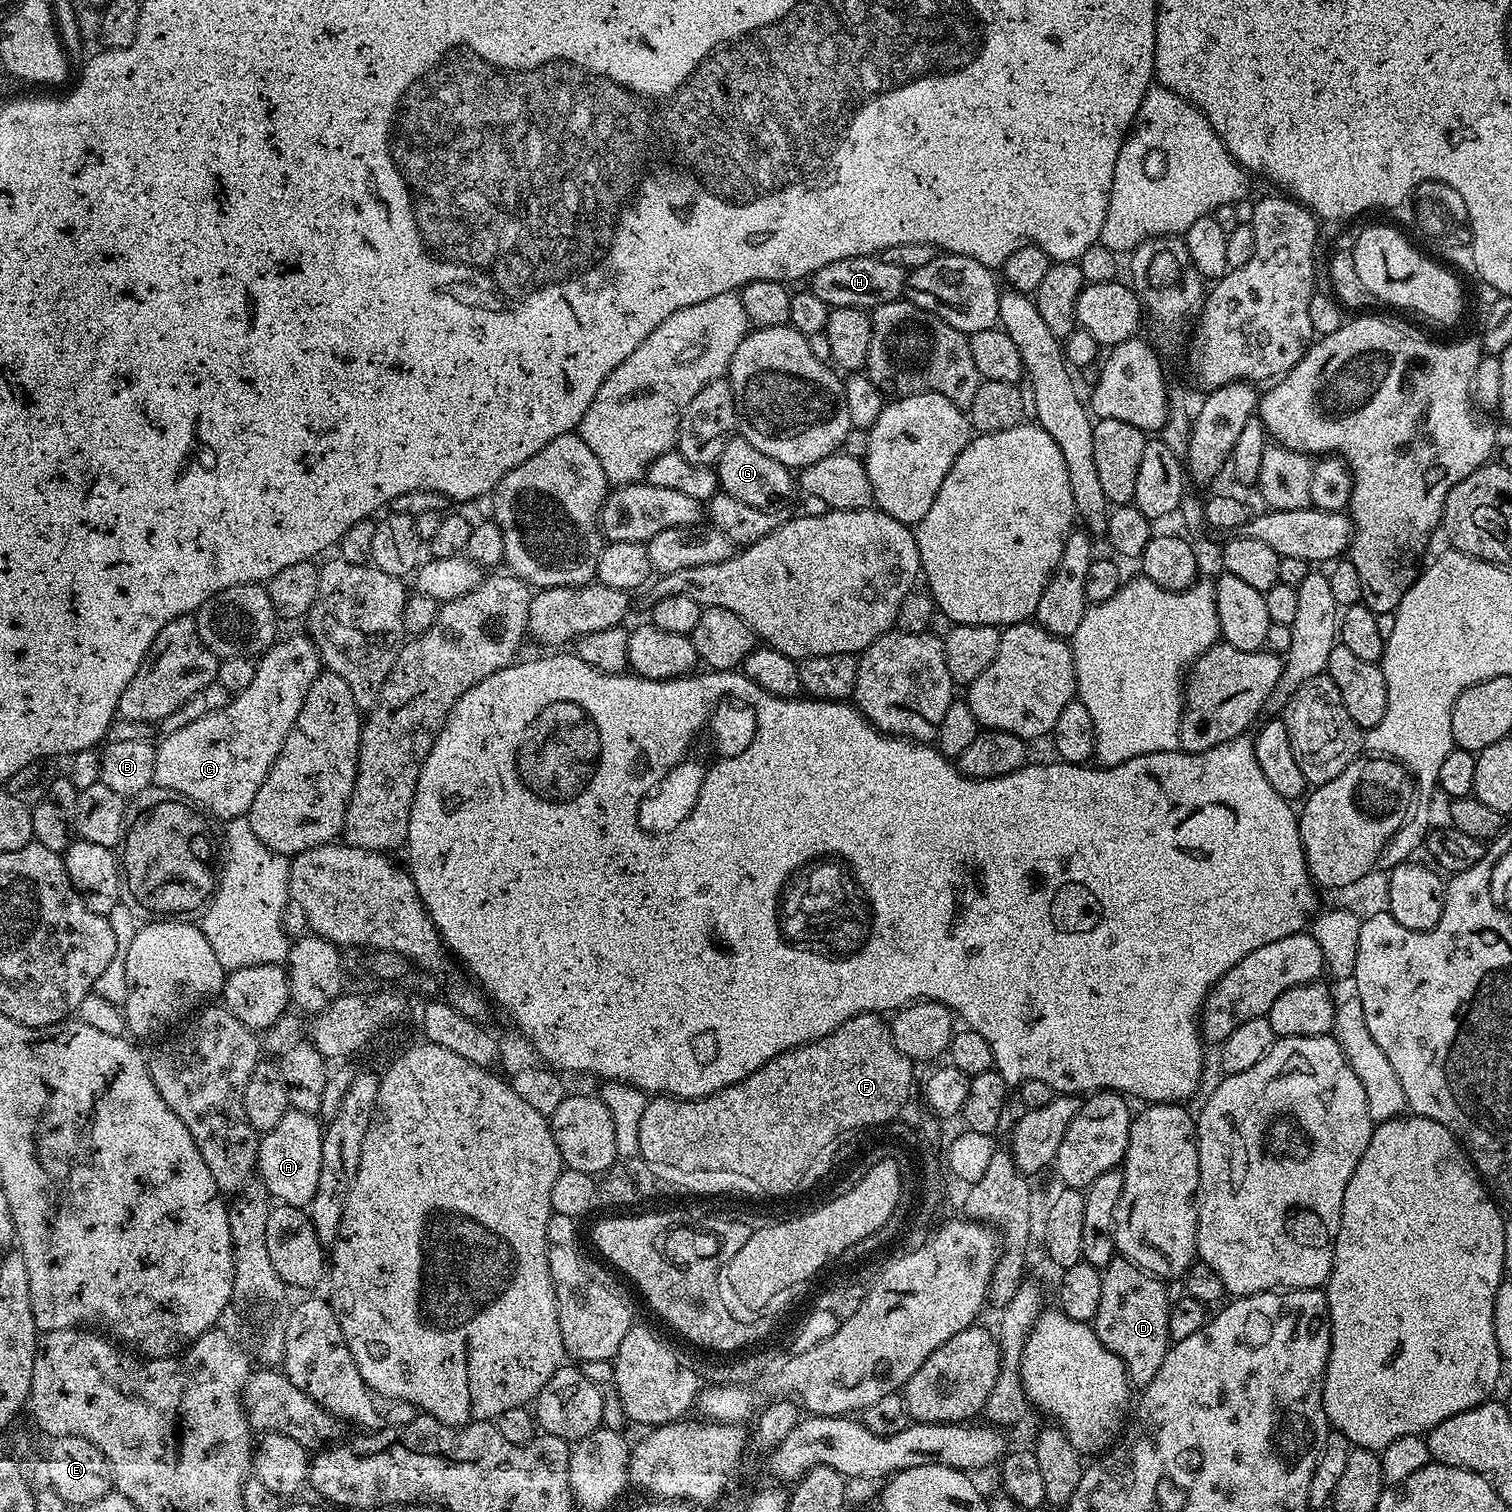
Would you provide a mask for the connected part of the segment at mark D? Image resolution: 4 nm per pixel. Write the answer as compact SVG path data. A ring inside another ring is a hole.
M1123 1258L1113 1260L1102 1269L1102 1299L1098 1302L1098 1314L1091 1320L1096 1336L1118 1357L1133 1385L1150 1383L1162 1358L1166 1358L1168 1338L1167 1290L1165 1281L1158 1276L1143 1272L1137 1264Z

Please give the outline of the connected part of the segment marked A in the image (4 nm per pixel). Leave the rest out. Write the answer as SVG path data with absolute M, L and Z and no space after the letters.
M289 1110L282 1122L274 1126L274 1130L260 1136L256 1172L273 1201L307 1209L318 1190L318 1174L322 1171L323 1137L324 1128L316 1116L295 1110Z

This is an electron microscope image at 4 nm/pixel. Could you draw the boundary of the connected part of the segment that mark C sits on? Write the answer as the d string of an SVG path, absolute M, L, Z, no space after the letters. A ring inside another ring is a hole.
M288 636L277 639L276 643L259 657L254 674L254 682L244 692L235 693L228 704L214 714L206 714L182 730L164 736L161 744L155 745L156 761L154 762L153 785L157 788L169 788L180 792L199 804L205 812L217 821L227 822L243 817L254 802L254 794L268 777L268 771L274 766L298 714L310 686L320 677L322 665L320 652L314 646L311 636Z

